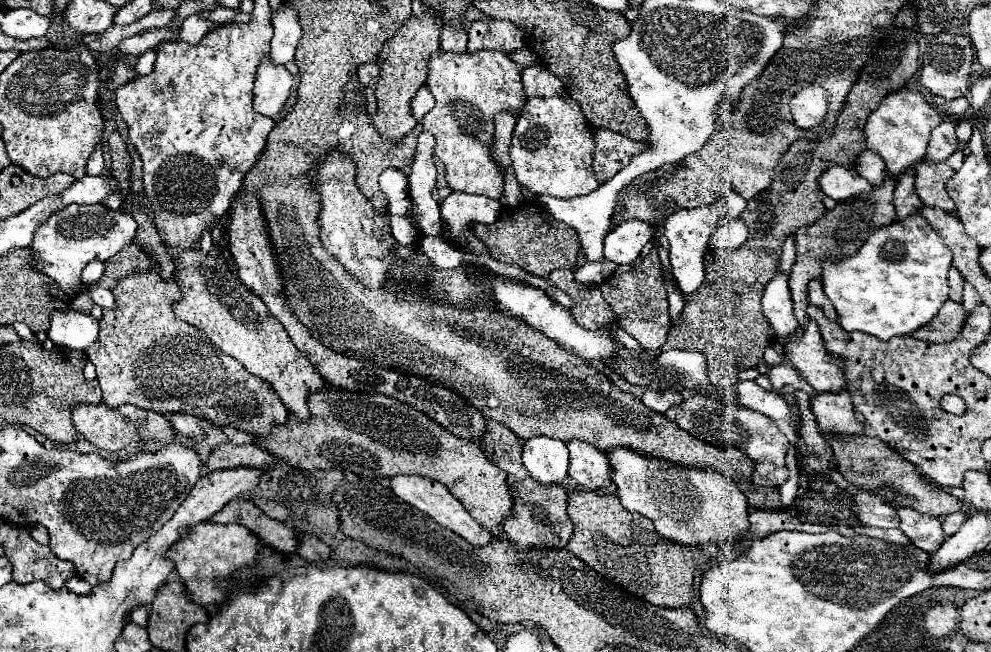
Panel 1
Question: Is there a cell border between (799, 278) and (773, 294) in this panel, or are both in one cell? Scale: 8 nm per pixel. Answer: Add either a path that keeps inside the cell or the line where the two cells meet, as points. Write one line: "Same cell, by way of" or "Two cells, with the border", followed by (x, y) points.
Two cells, with the border (791, 336), (798, 326), (793, 312), (793, 299), (788, 283), (789, 270), (792, 268), (796, 256), (794, 236)

